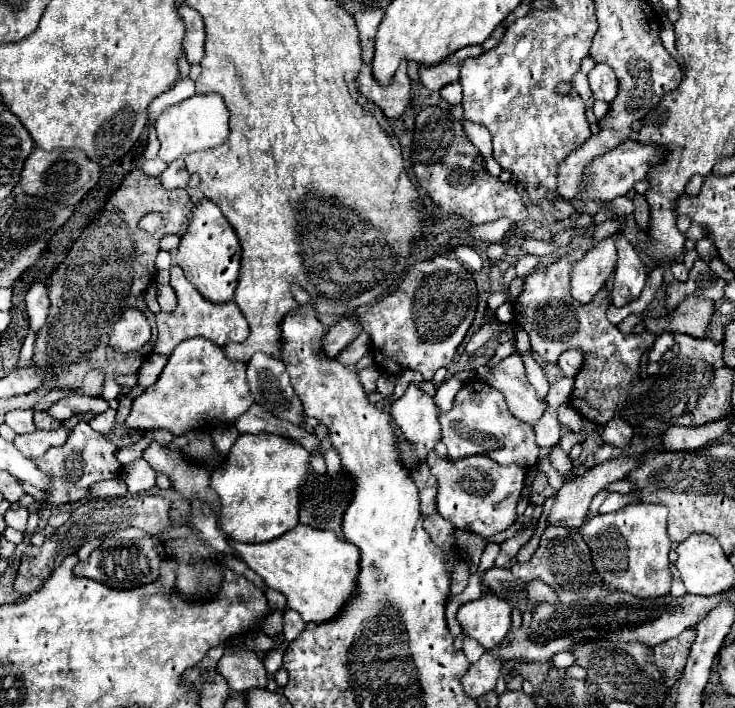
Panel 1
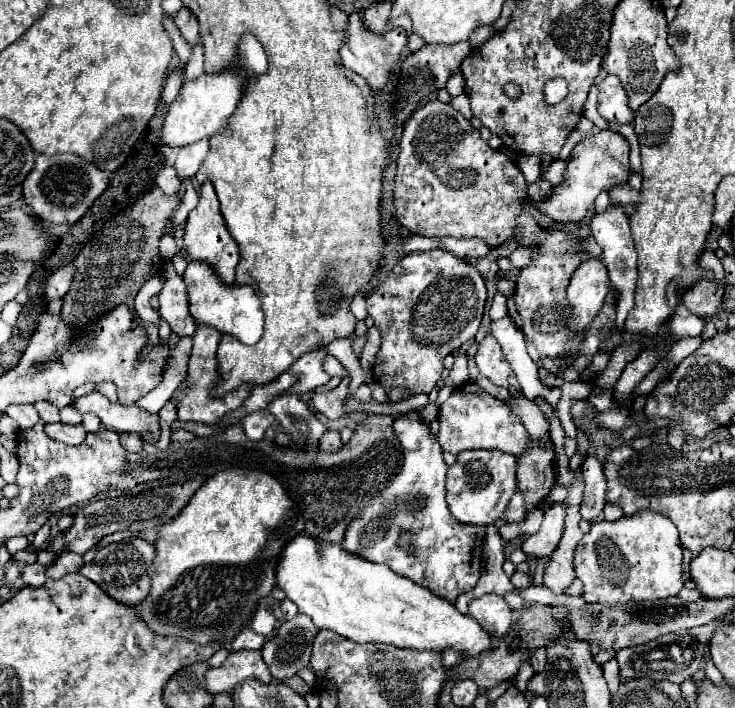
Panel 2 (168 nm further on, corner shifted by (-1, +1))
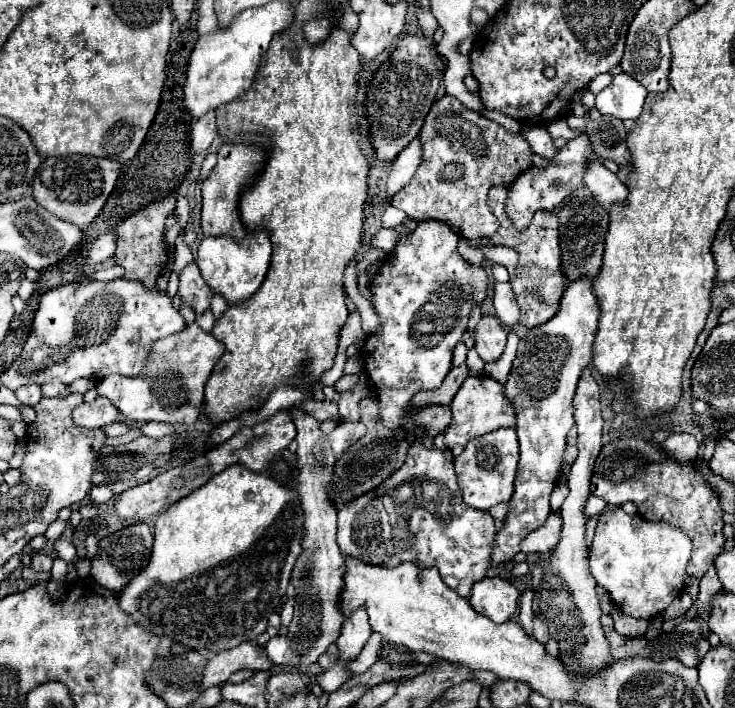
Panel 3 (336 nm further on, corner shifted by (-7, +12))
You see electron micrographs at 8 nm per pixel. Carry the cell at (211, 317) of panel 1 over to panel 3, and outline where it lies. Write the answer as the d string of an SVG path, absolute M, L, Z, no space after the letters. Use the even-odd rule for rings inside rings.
M266 232L246 236L242 242L234 242L230 236L210 236L200 242L196 264L214 294L222 296L228 304L240 304L260 288L270 266L270 252L272 244Z

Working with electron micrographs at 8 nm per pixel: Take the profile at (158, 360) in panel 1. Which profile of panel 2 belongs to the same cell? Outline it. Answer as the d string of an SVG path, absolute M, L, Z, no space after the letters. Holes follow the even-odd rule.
M171 261L165 264L162 276L165 284L160 293L160 317L164 317L170 323L172 331L180 337L192 337L196 323L194 319L190 319L190 303L186 299L184 279L176 274Z

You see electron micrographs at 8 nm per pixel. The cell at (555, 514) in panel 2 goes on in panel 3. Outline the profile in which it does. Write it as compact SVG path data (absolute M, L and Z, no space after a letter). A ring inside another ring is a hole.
M550 512L542 528L536 528L522 540L522 552L552 552L560 540L560 530L562 530L562 518L560 512Z

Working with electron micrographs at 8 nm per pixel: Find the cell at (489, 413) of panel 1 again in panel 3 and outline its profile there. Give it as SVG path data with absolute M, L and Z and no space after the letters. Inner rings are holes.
M488 376L466 378L460 390L456 392L450 408L452 408L452 422L444 432L444 444L448 448L454 448L456 444L466 446L472 438L484 436L498 428L516 428L516 412L510 400L504 396L504 386Z

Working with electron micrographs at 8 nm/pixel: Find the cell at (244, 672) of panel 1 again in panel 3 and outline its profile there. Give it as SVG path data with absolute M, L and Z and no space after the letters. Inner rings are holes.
M252 642L238 644L236 648L218 652L212 660L208 660L204 668L204 688L228 682L230 674L236 670L270 670L274 664L266 656L264 648L258 648Z

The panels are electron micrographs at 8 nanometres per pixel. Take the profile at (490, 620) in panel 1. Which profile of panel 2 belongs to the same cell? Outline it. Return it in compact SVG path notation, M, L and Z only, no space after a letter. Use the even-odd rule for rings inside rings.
M482 595L470 601L468 613L492 635L502 637L512 627L512 609L500 595Z

